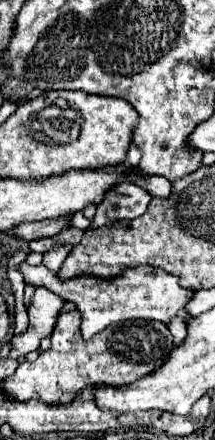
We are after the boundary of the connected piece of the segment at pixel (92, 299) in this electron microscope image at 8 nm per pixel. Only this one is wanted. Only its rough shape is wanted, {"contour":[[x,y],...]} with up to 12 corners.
{"contour":[[44,264],[24,282],[74,302],[82,338],[140,318],[192,318],[194,292],[160,268],[62,282]]}

